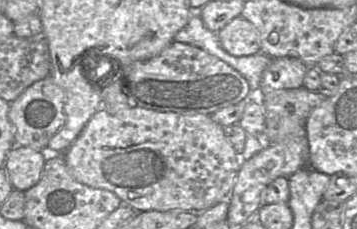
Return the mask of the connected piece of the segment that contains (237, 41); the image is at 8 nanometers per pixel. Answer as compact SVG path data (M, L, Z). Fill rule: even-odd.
M242 16L235 17L217 32L222 48L233 56L249 56L261 52L257 28Z

